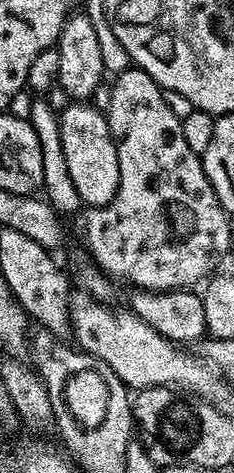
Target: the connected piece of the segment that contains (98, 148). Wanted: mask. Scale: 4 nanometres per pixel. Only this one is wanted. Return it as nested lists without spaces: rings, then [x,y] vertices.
[[[75,100],[64,107],[59,114],[61,128],[61,148],[65,148],[65,165],[69,167],[69,177],[73,180],[73,188],[77,188],[77,196],[84,207],[107,206],[109,200],[117,192],[119,183],[119,165],[117,164],[117,148],[115,138],[107,123],[107,115],[87,100]]]

